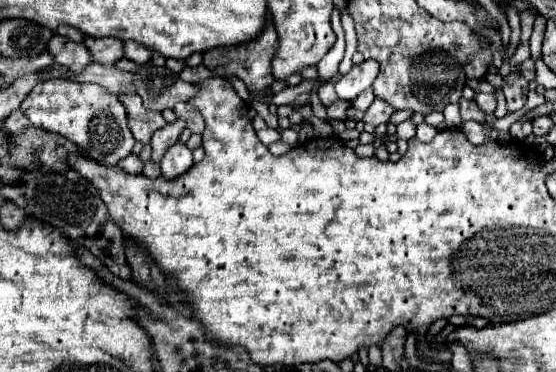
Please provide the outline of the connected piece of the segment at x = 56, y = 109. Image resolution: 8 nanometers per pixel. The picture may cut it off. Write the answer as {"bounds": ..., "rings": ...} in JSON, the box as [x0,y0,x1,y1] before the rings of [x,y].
{"bounds":[20,79,134,165],"rings":[[[50,79],[36,85],[20,105],[22,113],[34,127],[58,133],[80,147],[88,157],[116,165],[120,159],[132,153],[134,139],[126,121],[126,109],[118,95],[104,91],[92,83],[76,83],[74,79]]]}

